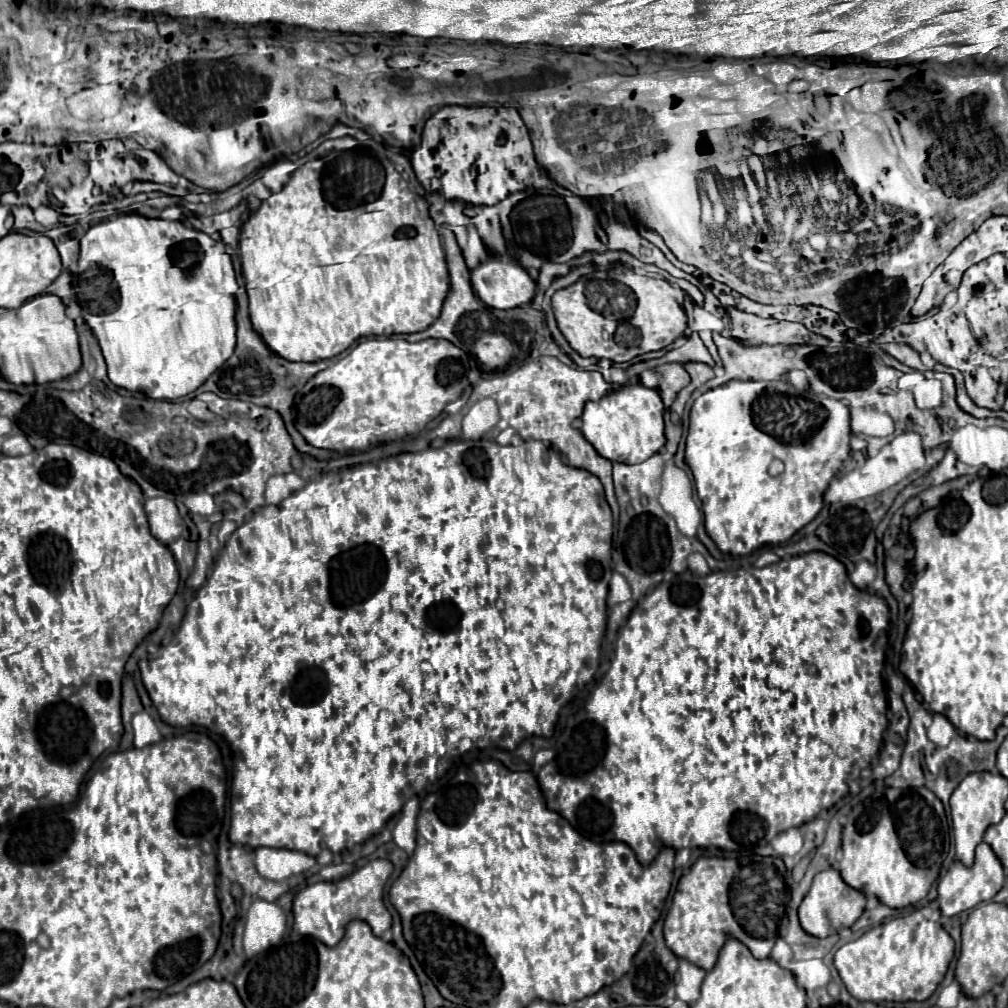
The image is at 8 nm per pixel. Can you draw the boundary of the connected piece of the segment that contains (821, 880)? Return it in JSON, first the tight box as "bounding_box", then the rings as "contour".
{"bounding_box":[799,869,865,937],"contour":[[[827,869],[815,875],[809,893],[805,895],[803,903],[799,905],[799,921],[801,927],[815,937],[829,937],[839,933],[845,927],[851,927],[865,909],[865,895],[857,889],[851,889],[839,875],[837,869]]]}

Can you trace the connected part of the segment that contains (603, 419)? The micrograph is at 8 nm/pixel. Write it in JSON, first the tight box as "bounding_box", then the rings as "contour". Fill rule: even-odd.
{"bounding_box":[581,383,665,463],"contour":[[[641,383],[621,385],[599,401],[585,405],[581,431],[601,457],[619,463],[641,463],[661,451],[665,445],[663,411],[663,401],[655,389],[643,387]]]}

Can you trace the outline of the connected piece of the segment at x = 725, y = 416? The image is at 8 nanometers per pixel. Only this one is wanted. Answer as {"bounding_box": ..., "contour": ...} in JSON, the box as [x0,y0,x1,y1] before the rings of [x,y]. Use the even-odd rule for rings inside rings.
{"bounding_box":[685,381,851,555],"contour":[[[729,381],[717,389],[703,393],[701,397],[697,397],[691,407],[691,425],[689,425],[689,435],[687,435],[685,459],[687,459],[687,465],[691,467],[691,473],[695,479],[695,489],[703,503],[707,535],[717,543],[717,547],[723,553],[731,553],[731,555],[747,555],[763,545],[787,543],[801,527],[805,527],[809,521],[813,521],[815,515],[821,511],[825,487],[829,485],[831,477],[837,473],[841,463],[849,457],[849,439],[851,439],[851,429],[849,429],[849,407],[847,405],[843,405],[841,401],[835,401],[831,397],[821,397],[821,395],[811,397],[807,393],[797,391],[793,385],[789,385],[785,381]],[[773,459],[781,459],[785,463],[785,471],[777,477],[771,477],[767,473],[767,467]]]}

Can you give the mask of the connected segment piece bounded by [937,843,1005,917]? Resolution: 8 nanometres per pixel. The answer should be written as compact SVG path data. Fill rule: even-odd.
M979 843L973 867L965 867L961 861L953 861L947 875L939 881L939 885L937 885L939 909L947 917L957 915L957 913L967 911L967 909L973 909L977 903L993 899L993 895L1003 887L1003 883L1005 883L1005 873L1003 873L1001 861L995 857L993 849L987 843Z

